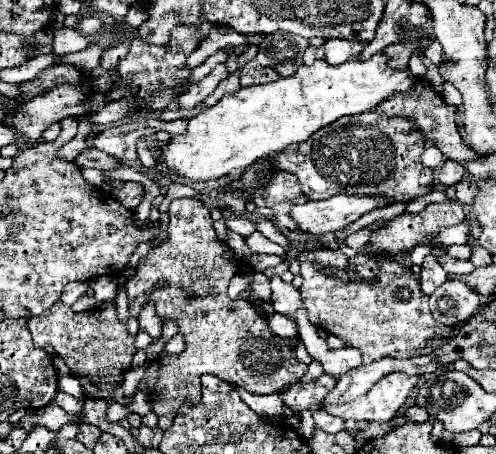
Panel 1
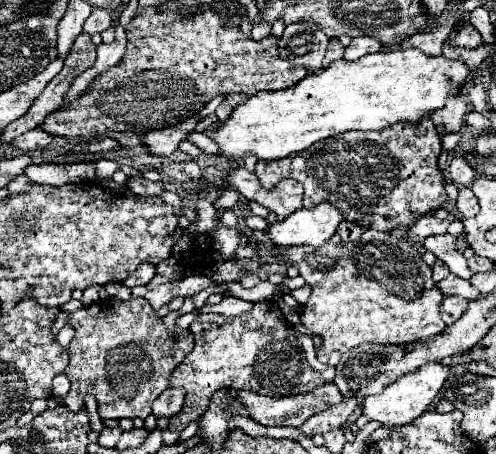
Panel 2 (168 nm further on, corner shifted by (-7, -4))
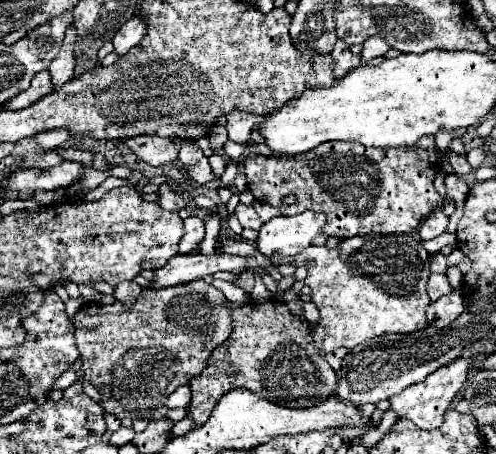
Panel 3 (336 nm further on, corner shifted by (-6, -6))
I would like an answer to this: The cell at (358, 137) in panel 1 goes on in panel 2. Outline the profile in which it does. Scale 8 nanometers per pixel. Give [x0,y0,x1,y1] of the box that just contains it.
[255,118,447,232]

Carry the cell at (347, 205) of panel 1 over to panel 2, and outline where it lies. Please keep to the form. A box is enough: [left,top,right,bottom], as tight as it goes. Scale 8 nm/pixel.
[267,204,343,246]

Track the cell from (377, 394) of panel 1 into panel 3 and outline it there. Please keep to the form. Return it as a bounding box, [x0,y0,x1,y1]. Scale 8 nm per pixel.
[390,358,468,430]

